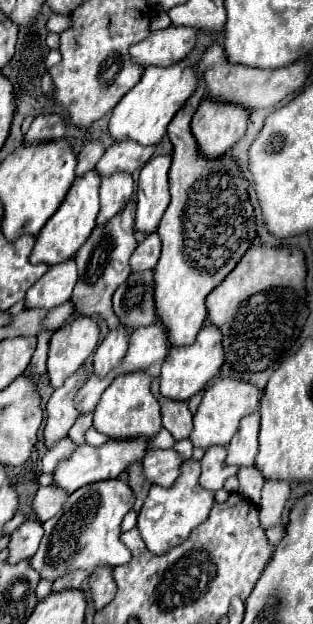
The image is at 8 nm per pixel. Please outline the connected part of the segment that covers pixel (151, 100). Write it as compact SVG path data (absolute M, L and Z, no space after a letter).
M186 60L172 62L170 66L146 66L140 82L116 104L110 118L110 134L114 140L130 138L138 144L158 144L166 134L166 126L186 100L198 88L198 72Z

